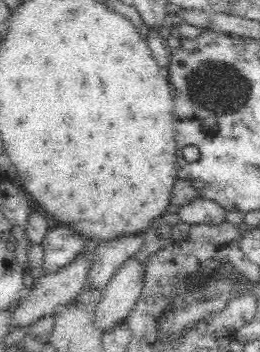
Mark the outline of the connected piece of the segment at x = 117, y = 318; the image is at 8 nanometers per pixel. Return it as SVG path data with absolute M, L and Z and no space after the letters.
M135 257L126 261L111 275L98 306L94 307L94 324L104 335L133 310L144 286L145 263Z

